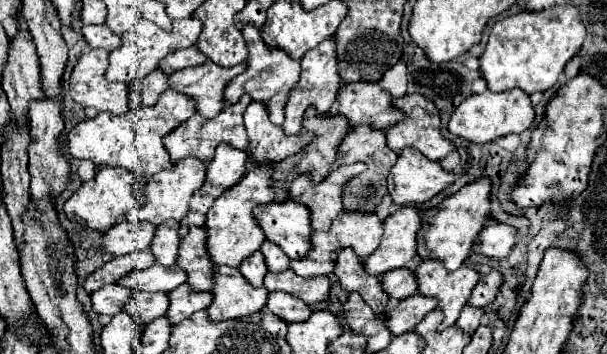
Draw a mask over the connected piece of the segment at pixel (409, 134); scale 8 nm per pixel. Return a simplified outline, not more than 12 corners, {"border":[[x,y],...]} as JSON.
{"border":[[411,93],[393,99],[405,119],[385,131],[399,153],[415,147],[431,161],[455,151],[439,109]]}

